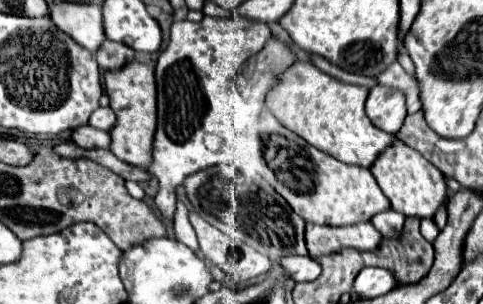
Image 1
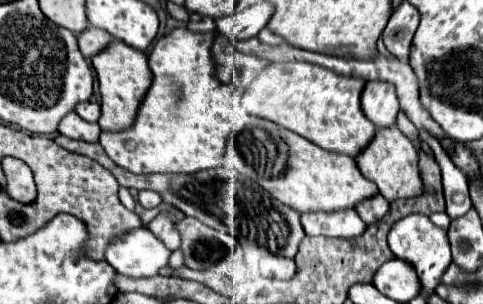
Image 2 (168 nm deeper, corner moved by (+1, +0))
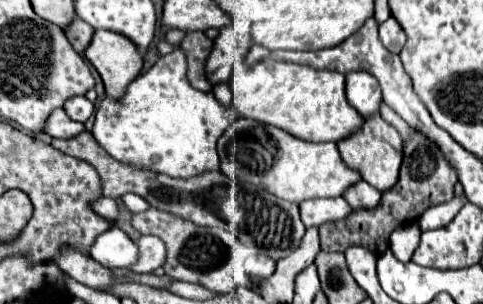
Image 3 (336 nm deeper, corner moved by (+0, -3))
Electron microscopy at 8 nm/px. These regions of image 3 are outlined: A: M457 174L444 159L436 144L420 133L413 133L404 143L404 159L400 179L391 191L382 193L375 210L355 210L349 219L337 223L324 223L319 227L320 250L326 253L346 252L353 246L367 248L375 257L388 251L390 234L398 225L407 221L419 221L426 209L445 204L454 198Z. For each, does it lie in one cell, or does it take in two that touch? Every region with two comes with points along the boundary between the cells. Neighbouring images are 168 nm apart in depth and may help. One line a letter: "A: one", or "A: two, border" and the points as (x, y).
A: one

